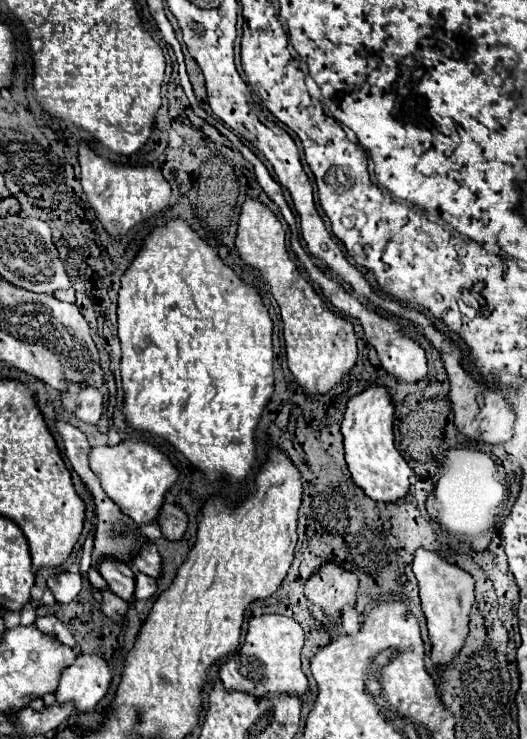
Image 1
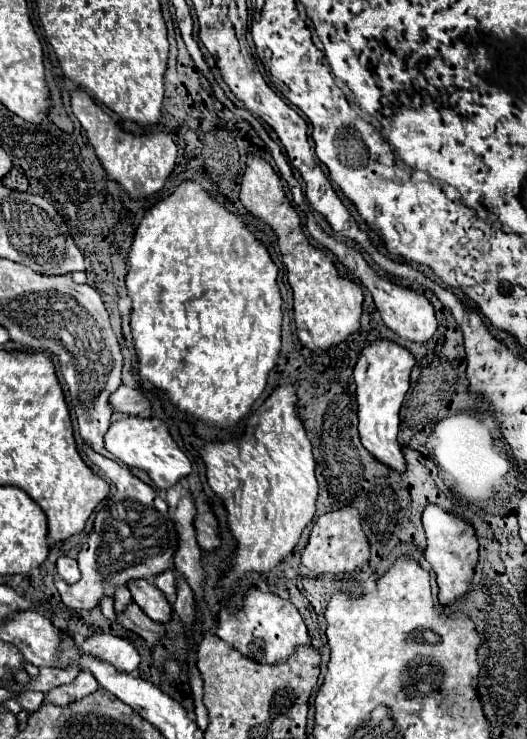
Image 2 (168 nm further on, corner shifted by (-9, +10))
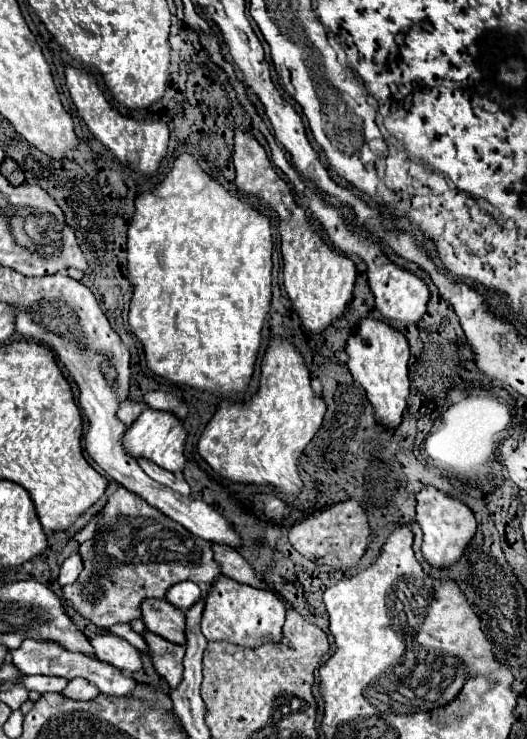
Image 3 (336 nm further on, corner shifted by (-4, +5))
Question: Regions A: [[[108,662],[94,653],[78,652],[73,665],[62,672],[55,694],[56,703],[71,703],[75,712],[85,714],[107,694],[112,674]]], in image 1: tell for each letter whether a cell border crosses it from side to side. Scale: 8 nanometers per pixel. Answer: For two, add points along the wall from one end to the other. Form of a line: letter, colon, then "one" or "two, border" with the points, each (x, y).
A: one

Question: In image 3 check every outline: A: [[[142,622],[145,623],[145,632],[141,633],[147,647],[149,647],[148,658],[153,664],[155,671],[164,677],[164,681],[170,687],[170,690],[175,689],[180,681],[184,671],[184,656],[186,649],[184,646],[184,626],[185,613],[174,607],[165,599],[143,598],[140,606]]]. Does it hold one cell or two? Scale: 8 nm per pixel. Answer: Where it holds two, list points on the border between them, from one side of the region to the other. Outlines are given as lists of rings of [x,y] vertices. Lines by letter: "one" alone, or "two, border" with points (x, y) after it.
A: two, border (146, 630), (160, 634), (168, 640), (183, 645)

